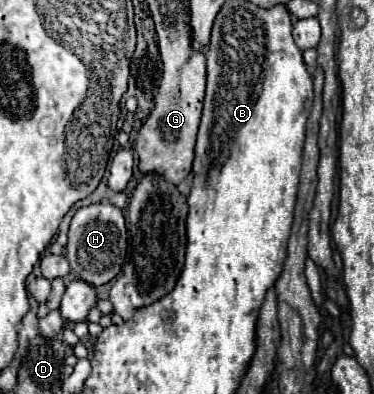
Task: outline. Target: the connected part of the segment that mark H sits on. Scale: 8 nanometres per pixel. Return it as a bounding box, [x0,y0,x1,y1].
[66,203,126,287]

